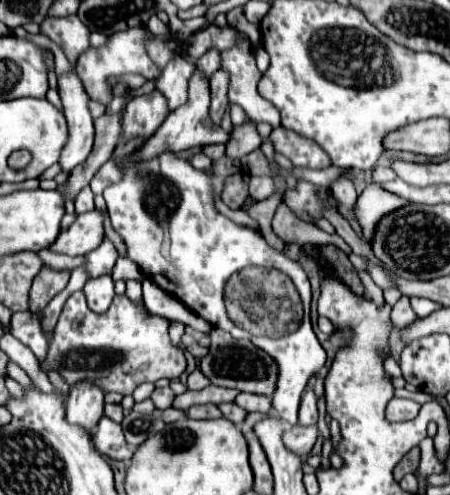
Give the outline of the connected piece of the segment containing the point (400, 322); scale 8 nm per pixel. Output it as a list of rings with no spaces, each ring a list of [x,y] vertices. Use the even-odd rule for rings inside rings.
[[[401,297],[392,307],[391,321],[395,327],[403,328],[410,325],[417,318],[408,297]]]

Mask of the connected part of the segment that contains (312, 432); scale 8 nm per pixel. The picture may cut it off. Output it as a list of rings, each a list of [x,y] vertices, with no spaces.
[[[298,424],[298,426],[284,432],[284,444],[292,452],[296,452],[300,456],[306,456],[314,446],[316,436],[318,436],[318,426],[300,426]]]

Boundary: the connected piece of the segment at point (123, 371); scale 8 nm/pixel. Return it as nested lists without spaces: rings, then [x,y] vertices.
[[[78,290],[64,304],[42,370],[60,370],[60,376],[70,386],[80,380],[90,380],[106,392],[120,394],[132,394],[132,390],[142,382],[178,378],[186,370],[186,356],[180,346],[172,344],[168,324],[166,318],[150,314],[142,304],[132,302],[126,294],[118,294],[104,314],[94,314],[86,306],[84,292]]]

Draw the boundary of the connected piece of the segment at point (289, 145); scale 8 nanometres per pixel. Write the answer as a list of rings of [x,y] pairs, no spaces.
[[[278,126],[272,130],[270,138],[274,142],[274,150],[290,158],[294,166],[308,166],[308,168],[330,166],[328,154],[316,142],[296,134],[294,130],[286,130]]]

